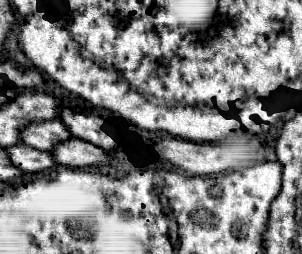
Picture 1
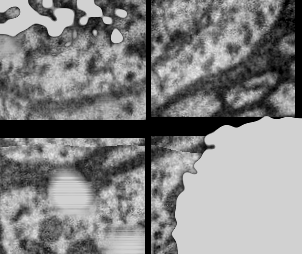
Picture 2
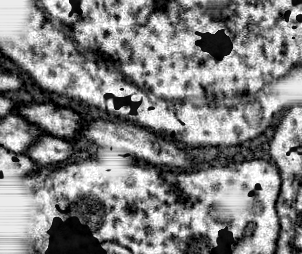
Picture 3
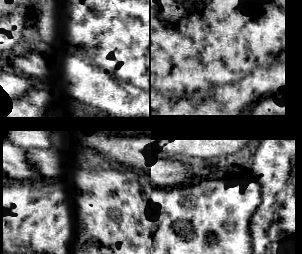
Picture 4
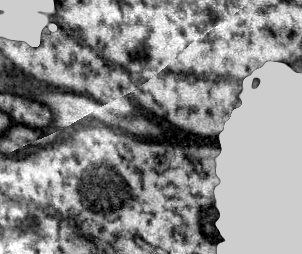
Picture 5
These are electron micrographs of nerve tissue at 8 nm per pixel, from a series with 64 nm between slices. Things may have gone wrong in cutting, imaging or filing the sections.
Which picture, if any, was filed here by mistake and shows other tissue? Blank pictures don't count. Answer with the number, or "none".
none

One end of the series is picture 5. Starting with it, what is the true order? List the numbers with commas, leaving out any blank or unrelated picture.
5, 2, 3, 4, 1

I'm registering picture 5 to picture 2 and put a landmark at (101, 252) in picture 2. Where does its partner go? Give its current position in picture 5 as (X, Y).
(195, 226)

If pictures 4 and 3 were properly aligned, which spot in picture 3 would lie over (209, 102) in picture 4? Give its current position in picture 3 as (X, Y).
(240, 110)

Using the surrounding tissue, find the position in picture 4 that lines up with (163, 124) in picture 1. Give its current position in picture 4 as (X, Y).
(137, 112)

